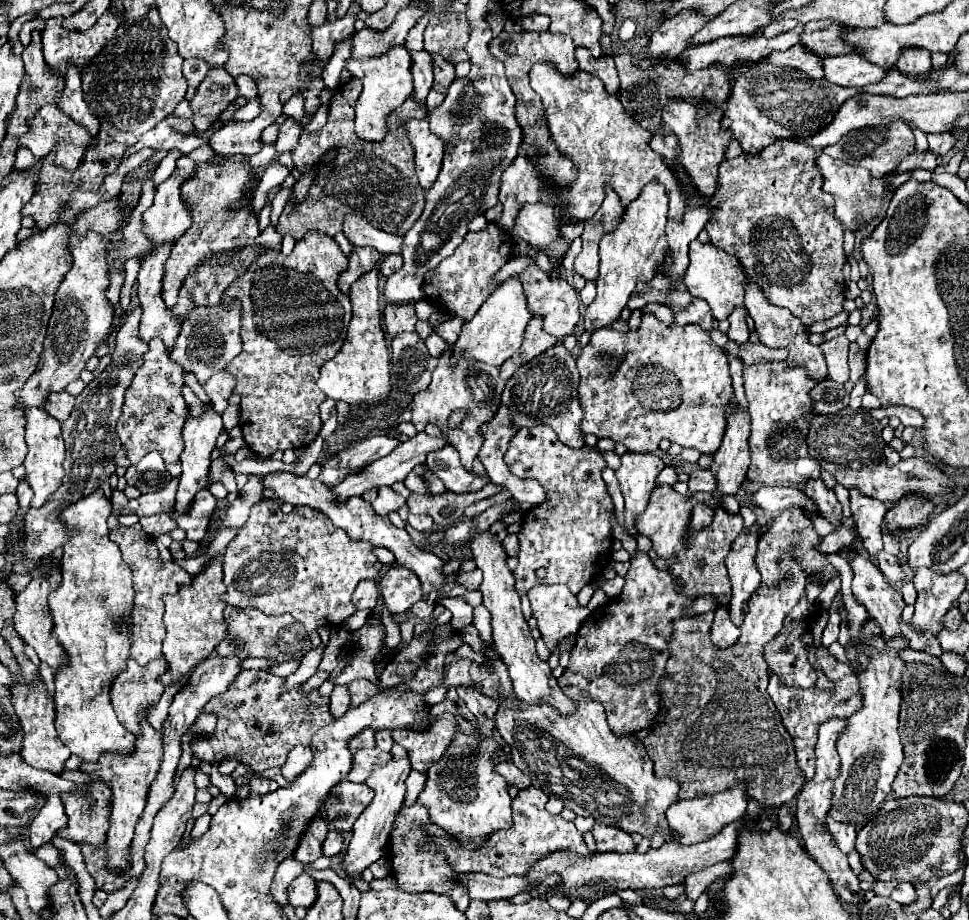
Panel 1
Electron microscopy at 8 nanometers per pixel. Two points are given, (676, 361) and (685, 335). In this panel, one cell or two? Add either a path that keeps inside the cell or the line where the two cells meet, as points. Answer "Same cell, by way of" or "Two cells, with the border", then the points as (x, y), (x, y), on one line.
Same cell, by way of (681, 348)

